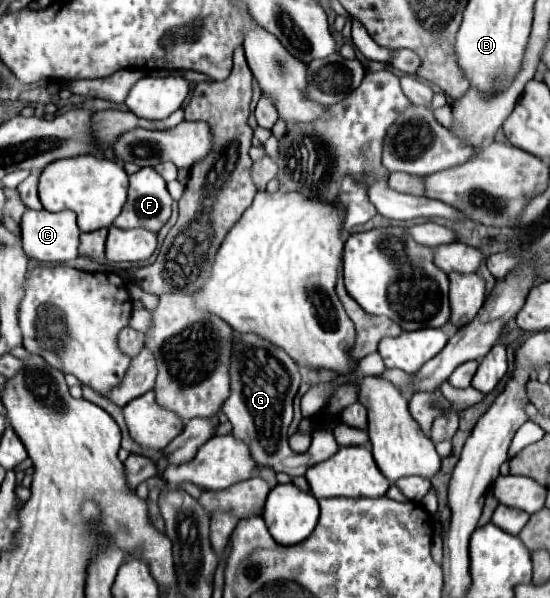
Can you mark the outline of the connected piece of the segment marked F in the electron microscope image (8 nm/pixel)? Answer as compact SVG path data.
M140 168L136 174L130 176L130 188L128 188L128 200L122 208L122 214L112 222L116 228L144 228L154 234L168 222L172 212L172 196L166 190L164 178L154 168Z

